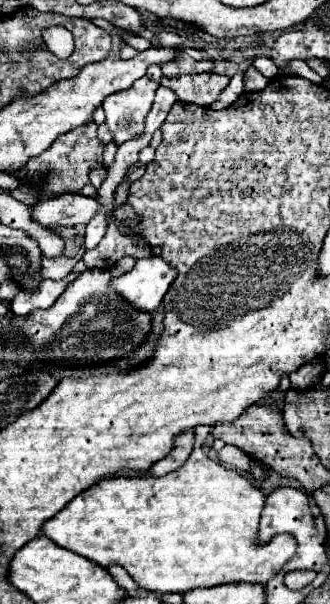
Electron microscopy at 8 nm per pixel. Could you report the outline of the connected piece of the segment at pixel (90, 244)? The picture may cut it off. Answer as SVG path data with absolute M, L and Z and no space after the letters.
M100 212L100 216L94 216L84 232L84 250L92 250L100 244L100 240L106 234L106 220L104 220L104 212Z

